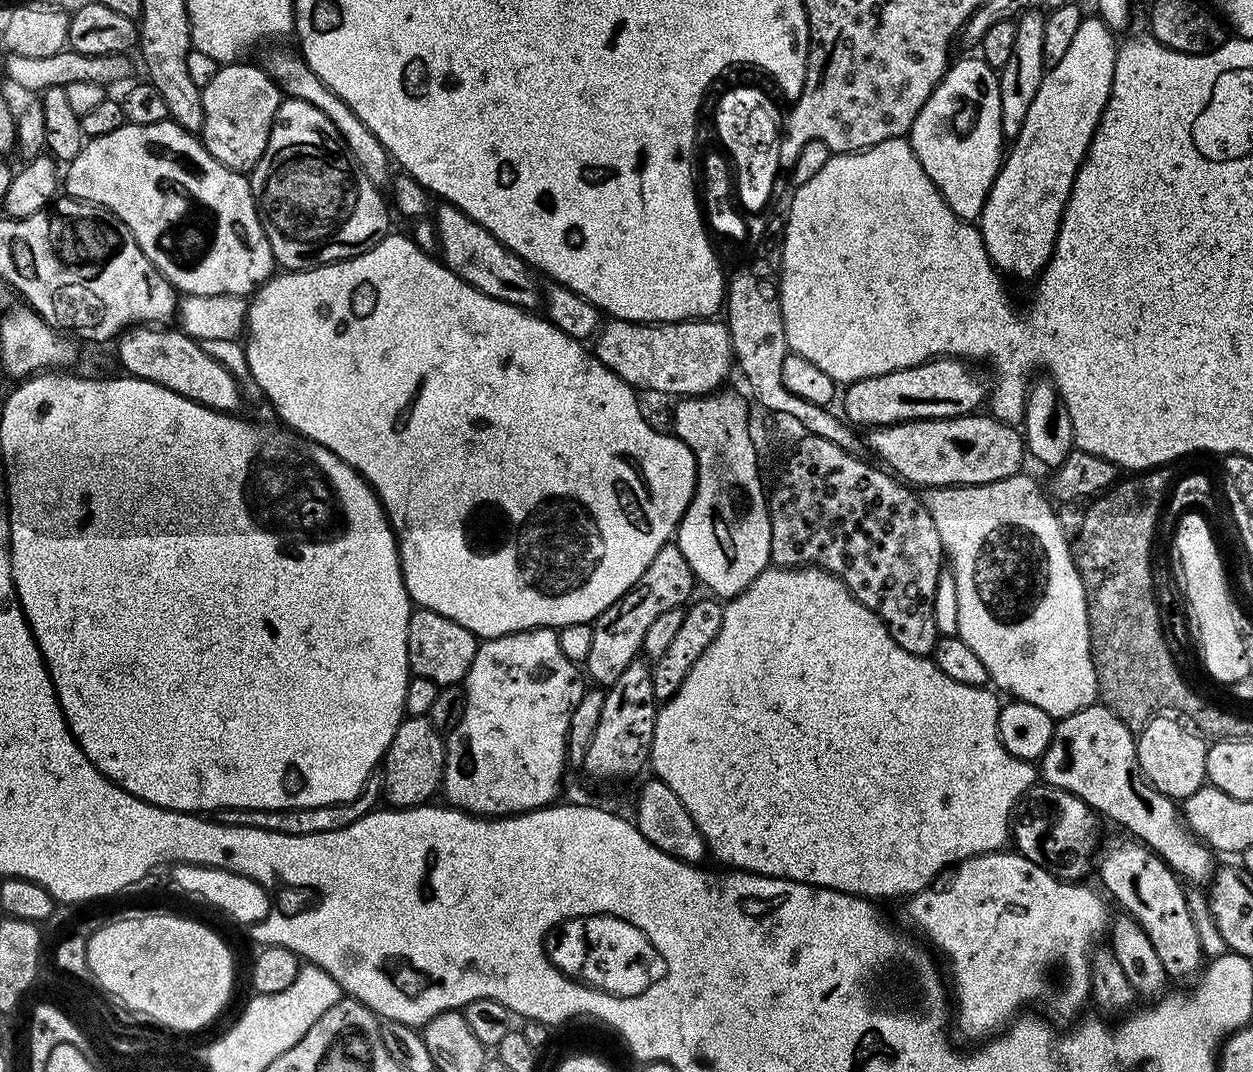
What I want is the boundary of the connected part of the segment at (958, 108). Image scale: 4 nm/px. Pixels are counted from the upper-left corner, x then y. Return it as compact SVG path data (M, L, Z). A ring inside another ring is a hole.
M983 58L975 59L957 64L955 61L949 67L918 118L914 118L910 133L910 143L918 162L922 162L922 170L926 170L950 210L969 222L975 221L984 209L990 186L1006 155L998 72Z

